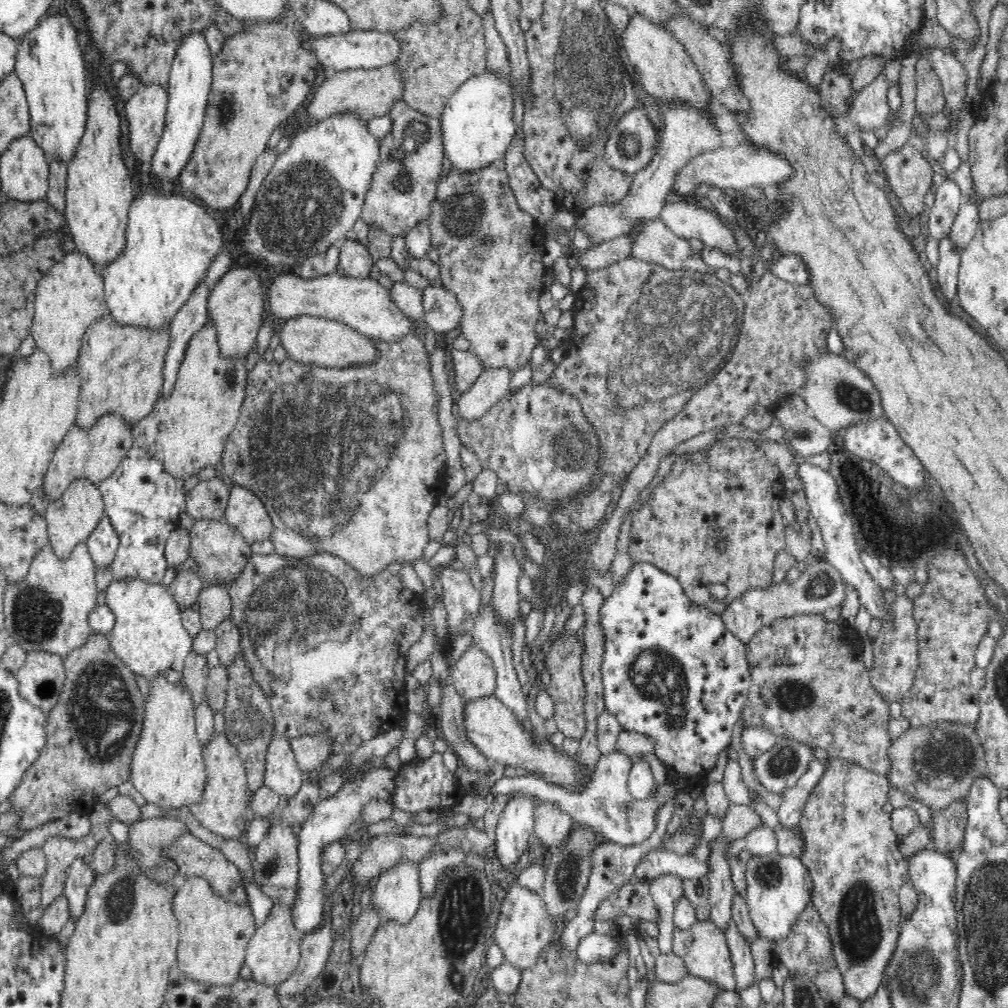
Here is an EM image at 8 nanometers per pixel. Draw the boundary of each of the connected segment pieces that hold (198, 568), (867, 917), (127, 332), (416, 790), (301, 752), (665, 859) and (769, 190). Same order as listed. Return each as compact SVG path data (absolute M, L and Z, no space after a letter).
M196 520L189 533L191 538L189 556L196 562L192 572L200 575L203 586L224 586L227 581L231 581L232 584L252 556L250 544L235 527L230 527L224 520Z
M829 756L823 775L819 777L818 784L815 784L815 787L811 789L810 796L807 797L807 801L803 805L798 826L803 836L803 850L799 859L808 870L813 885L811 888L811 903L814 904L816 911L818 911L820 917L827 925L828 935L831 941L831 954L834 957L838 970L843 974L845 994L860 1001L860 1003L864 1003L874 996L875 991L882 982L882 971L886 966L887 960L895 950L895 942L898 940L899 926L902 920L899 891L905 882L909 880L909 860L902 857L898 849L900 838L898 838L891 827L890 815L885 813L882 807L888 802L888 792L890 792L890 789L891 787L886 776L864 768L862 765L851 762L846 758Z
M108 312L86 329L77 358L82 383L76 424L92 426L104 413L118 413L132 428L151 412L163 390L171 323L167 318L158 329L122 325Z
M434 753L432 758L419 762L404 763L398 770L397 788L389 801L392 807L398 807L406 812L438 811L445 808L456 809L456 804L464 796L462 787L455 773L450 772L443 762L443 755Z
M308 734L290 739L298 766L303 772L318 769L333 754L334 737Z
M668 849L649 850L636 866L634 881L649 885L652 880L664 874L676 874L684 879L706 879L707 864L699 862L696 857L680 855Z
M716 144L710 151L690 158L688 164L680 168L673 189L682 196L692 196L691 193L697 195L698 186L708 184L720 188L722 192L727 188L738 190L746 198L755 198L762 192L769 200L774 200L779 194L780 186L787 182L790 176L794 176L794 172L790 161L784 155L778 155L766 147L756 148L756 145L752 144L740 144L740 146Z

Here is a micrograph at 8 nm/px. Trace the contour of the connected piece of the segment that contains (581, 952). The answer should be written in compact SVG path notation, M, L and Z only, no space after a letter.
M588 934L582 938L574 951L575 959L584 964L592 964L596 961L606 960L616 952L616 945L621 945L623 939L613 939L610 935Z

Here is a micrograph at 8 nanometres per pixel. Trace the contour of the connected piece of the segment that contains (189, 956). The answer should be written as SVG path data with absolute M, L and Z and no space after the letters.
M190 877L173 897L173 912L179 923L176 967L190 980L232 984L245 964L245 950L256 924L248 905L226 901L213 892L205 877Z

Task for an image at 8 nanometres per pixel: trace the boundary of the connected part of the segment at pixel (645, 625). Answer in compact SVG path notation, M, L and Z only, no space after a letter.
M634 562L631 568L615 582L615 587L607 598L603 599L599 612L599 624L603 630L603 695L605 710L614 714L622 730L636 731L654 739L654 750L651 752L666 765L669 779L684 777L687 784L697 784L705 780L706 774L715 767L722 749L726 749L732 740L734 724L741 718L743 704L746 702L750 687L750 666L747 664L745 643L734 636L722 622L720 613L708 611L693 603L684 594L682 585L673 576L667 575L649 562Z

